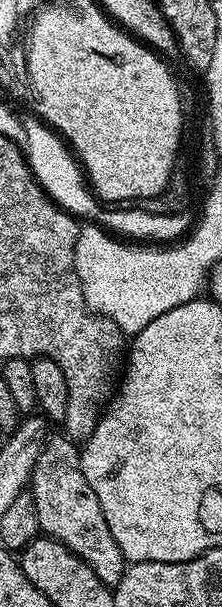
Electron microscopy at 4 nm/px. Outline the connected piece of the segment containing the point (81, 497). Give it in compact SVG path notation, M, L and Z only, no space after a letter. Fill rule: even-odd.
M62 433L55 439L54 436L47 438L46 448L30 474L28 491L34 496L39 532L72 549L100 577L104 586L117 587L128 564L124 553L120 553L120 545L116 545L116 537L112 537L112 529L108 529L108 521L104 521L104 509L100 509L100 501L92 493L88 477L84 477L80 447L75 440Z

